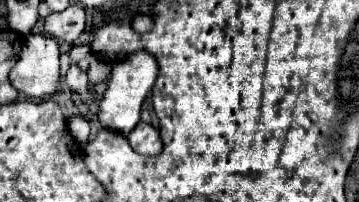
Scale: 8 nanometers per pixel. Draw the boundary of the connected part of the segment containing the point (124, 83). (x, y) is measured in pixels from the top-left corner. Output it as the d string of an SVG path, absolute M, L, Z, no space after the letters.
M133 52L127 58L113 64L109 86L105 90L105 96L103 96L103 100L99 104L99 112L97 112L103 128L111 128L115 132L129 134L137 126L139 116L141 116L141 104L143 104L147 92L153 88L153 84L157 80L157 72L159 72L159 68L157 68L155 56L149 52Z

